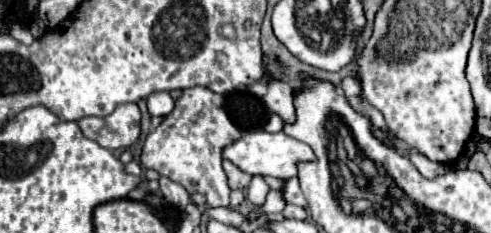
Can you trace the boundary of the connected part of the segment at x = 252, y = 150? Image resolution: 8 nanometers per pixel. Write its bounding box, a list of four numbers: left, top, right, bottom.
[224,131,316,179]

